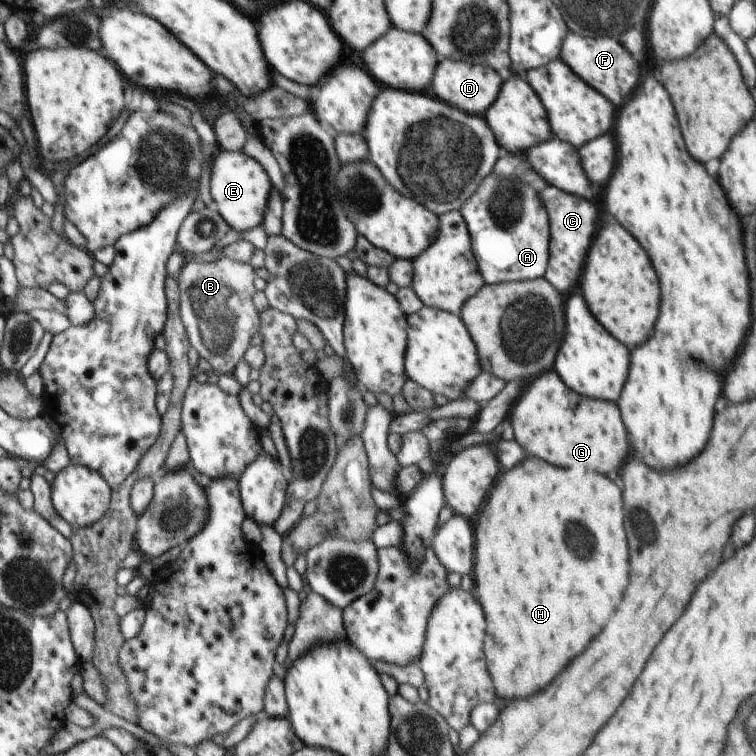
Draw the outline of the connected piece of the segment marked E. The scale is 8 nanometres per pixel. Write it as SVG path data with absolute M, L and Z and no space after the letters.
M224 151L215 155L211 164L210 194L214 207L228 226L236 231L251 230L262 222L266 202L269 202L272 182L266 170L248 154L240 151Z

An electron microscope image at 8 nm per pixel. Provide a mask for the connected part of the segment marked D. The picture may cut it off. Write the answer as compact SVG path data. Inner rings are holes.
M442 59L442 62L438 62L438 66L434 70L434 78L432 78L428 92L442 102L446 102L446 104L459 108L468 114L483 116L483 114L486 114L486 110L496 102L502 86L504 86L504 78L490 66Z

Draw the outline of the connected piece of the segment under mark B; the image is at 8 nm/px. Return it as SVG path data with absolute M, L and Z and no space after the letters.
M223 257L215 262L184 262L182 272L176 276L179 286L179 316L189 344L198 351L200 358L208 361L212 371L219 375L232 374L244 353L251 346L252 337L260 331L259 312L253 304L257 291L266 289L266 281L255 274L251 263Z

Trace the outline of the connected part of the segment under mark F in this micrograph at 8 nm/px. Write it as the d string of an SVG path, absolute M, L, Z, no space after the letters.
M569 32L562 42L559 58L584 82L587 82L588 86L600 92L614 106L622 106L624 98L632 92L632 88L640 84L638 80L640 70L638 70L636 58L632 58L632 54L620 44L619 40L614 40L614 38L592 38L581 35L579 32L576 34Z

